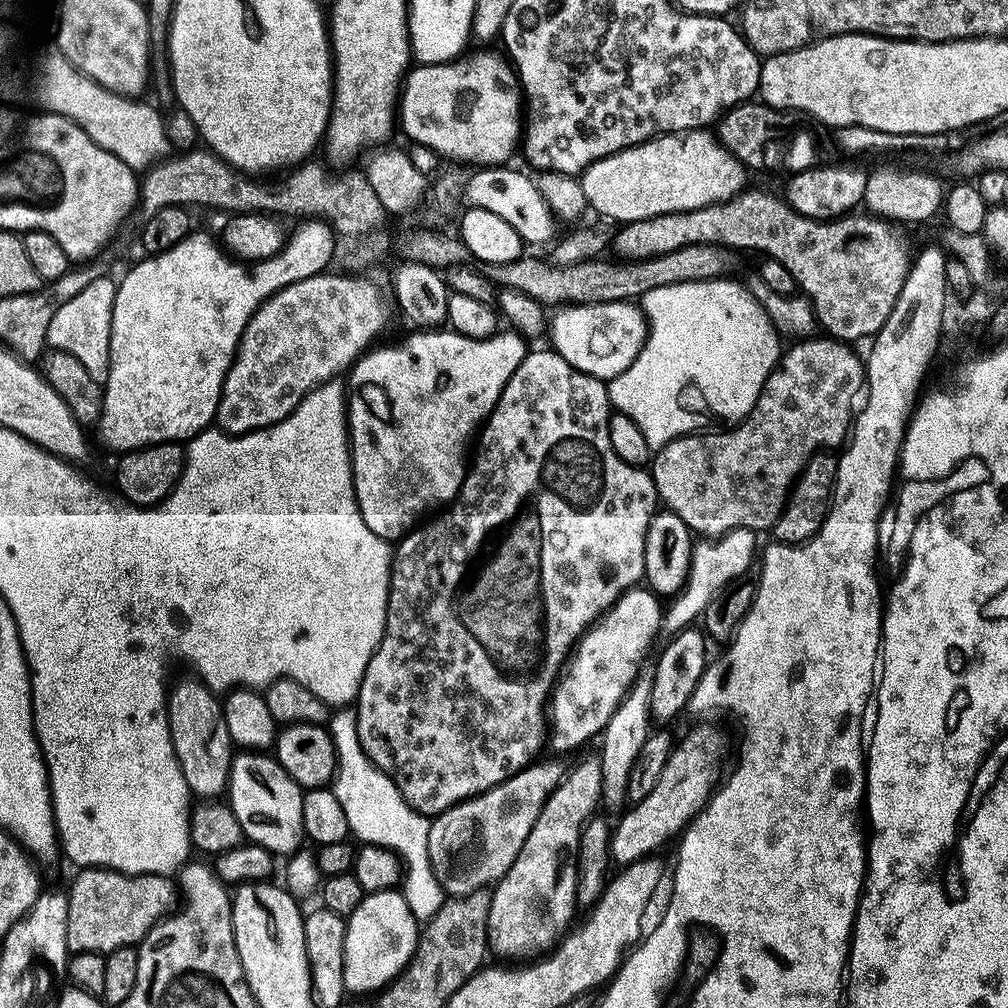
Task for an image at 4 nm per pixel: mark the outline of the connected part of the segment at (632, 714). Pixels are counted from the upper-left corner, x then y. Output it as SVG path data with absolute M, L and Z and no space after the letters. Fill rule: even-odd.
M641 675L632 686L631 692L618 706L614 718L602 733L604 740L604 798L603 803L612 808L620 808L629 799L630 785L633 781L633 772L639 762L643 747L654 732L652 718L652 676Z

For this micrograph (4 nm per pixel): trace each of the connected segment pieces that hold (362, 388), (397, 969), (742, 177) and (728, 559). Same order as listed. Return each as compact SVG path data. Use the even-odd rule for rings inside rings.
M451 330L417 331L405 344L396 344L393 348L380 348L377 352L369 351L351 369L352 388L356 391L353 394L351 388L352 393L347 401L348 438L352 449L352 477L356 479L356 501L360 507L362 518L366 522L366 526L370 526L370 530L374 530L374 534L378 534L378 538L389 542L403 540L429 515L427 512L431 508L443 509L445 506L451 505L452 501L460 495L464 480L470 471L470 449L473 447L474 437L481 431L482 425L488 417L495 412L506 386L514 378L514 374L520 369L530 351L529 341L523 340L515 330L506 331L508 332L501 331L490 340L471 340Z
M403 891L380 892L378 898L370 895L370 902L363 901L361 905L358 916L353 916L354 924L348 924L350 940L346 940L346 986L351 995L371 997L385 991L404 975L416 957L422 928L414 918Z
M697 130L657 136L655 140L640 144L637 148L627 148L625 152L600 160L583 173L582 183L589 209L608 220L617 220L617 225L623 226L675 212L693 212L715 204L724 204L745 191L747 175L749 173L744 165L720 145L719 139L711 131Z
M735 528L733 532L725 532L716 538L705 539L705 544L697 543L692 549L692 569L688 575L688 582L683 592L679 593L666 608L663 627L675 634L685 628L691 628L707 612L712 601L725 588L736 583L737 580L749 575L748 567L756 556L757 533L749 528Z

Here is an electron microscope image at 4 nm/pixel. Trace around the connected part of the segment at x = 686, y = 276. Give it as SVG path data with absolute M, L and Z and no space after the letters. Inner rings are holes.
M695 244L657 260L632 262L627 266L589 262L560 267L548 260L528 259L521 258L509 264L485 264L482 271L490 283L497 284L498 289L516 291L542 304L545 309L560 310L565 306L636 302L639 301L639 296L652 291L655 293L671 284L719 280L731 273L728 271L738 256L735 251L717 248L715 244Z

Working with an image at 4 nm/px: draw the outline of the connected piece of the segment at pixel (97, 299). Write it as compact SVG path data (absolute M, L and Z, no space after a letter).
M101 278L94 281L82 294L78 294L78 298L74 298L74 302L66 302L66 306L58 310L48 335L49 349L70 354L101 382L107 381L112 369L112 327L117 291L115 279Z

